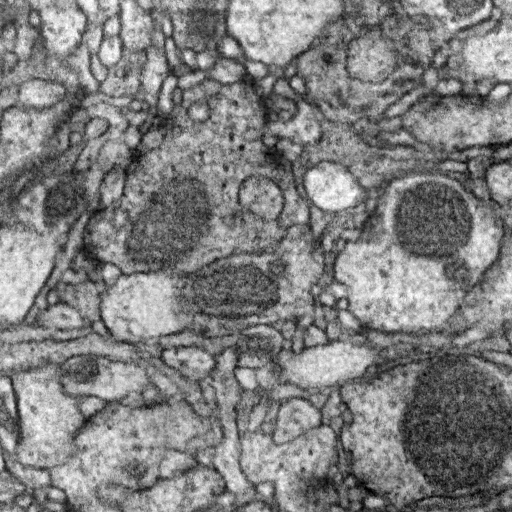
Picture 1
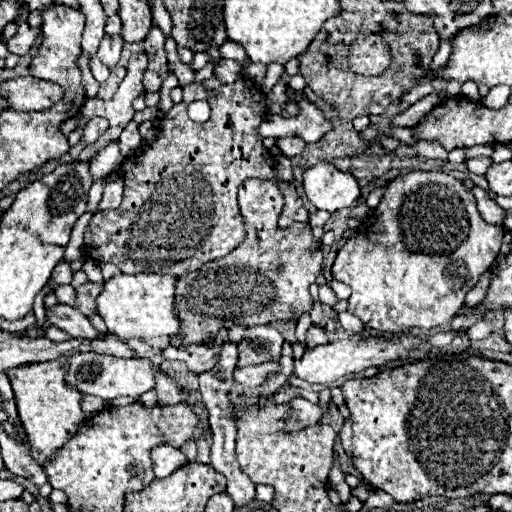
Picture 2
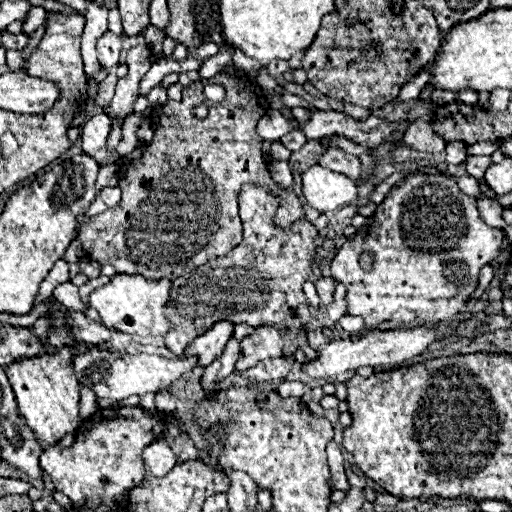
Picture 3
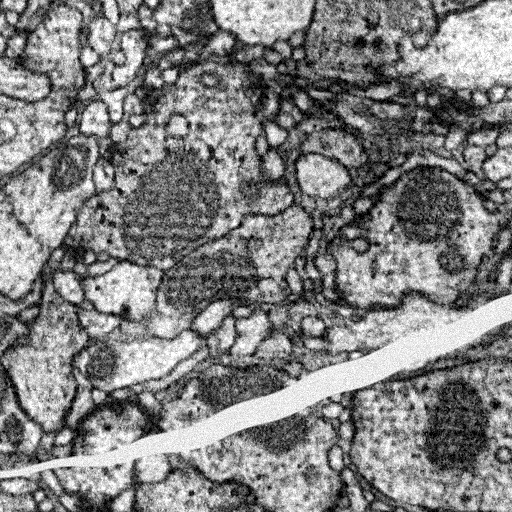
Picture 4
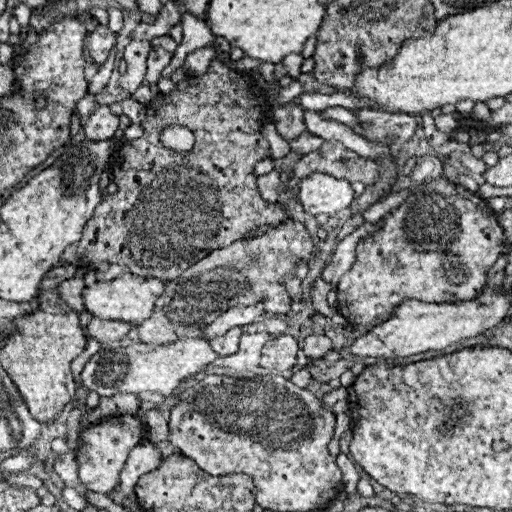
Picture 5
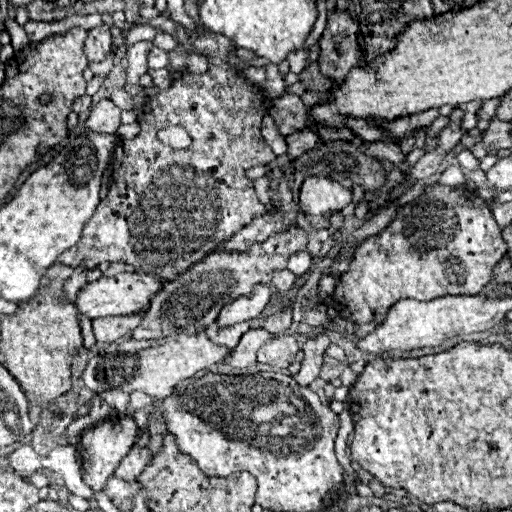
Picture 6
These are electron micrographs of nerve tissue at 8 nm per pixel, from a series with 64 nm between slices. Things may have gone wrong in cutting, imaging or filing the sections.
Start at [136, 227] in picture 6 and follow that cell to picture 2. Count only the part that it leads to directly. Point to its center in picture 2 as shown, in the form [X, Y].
[180, 209]

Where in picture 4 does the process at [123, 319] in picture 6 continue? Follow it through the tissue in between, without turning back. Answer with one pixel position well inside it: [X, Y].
[100, 325]

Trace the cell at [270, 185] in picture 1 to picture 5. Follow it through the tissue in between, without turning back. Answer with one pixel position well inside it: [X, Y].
[238, 275]

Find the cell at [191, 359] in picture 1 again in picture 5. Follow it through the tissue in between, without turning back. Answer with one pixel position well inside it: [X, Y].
[242, 316]

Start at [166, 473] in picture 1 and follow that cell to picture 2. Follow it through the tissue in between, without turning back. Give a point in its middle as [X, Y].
[167, 459]

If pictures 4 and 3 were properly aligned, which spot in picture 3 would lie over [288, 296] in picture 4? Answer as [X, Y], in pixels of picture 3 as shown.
[293, 313]

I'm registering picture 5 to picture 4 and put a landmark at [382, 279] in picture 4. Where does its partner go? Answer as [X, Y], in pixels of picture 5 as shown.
[386, 293]

